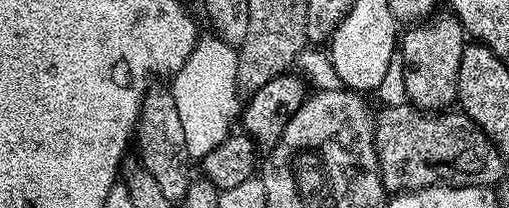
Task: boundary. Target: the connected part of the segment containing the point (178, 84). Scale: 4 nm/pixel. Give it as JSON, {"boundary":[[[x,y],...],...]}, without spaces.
{"boundary":[[[216,34],[208,35],[198,39],[187,62],[183,62],[171,80],[175,106],[179,110],[179,119],[183,121],[183,134],[187,138],[187,150],[193,158],[211,154],[219,142],[227,139],[231,135],[229,123],[232,120],[234,123],[239,112],[237,48]]]}

